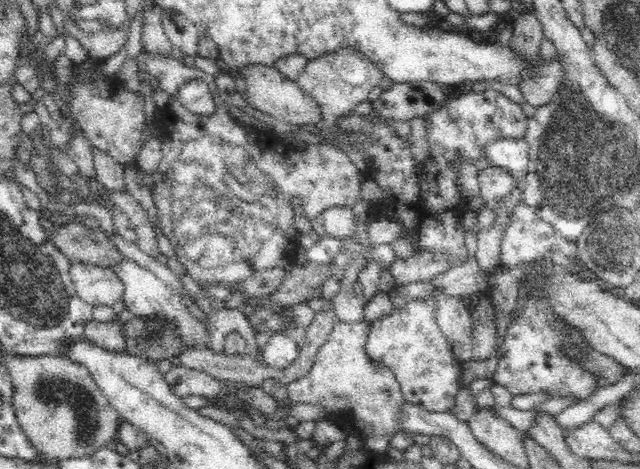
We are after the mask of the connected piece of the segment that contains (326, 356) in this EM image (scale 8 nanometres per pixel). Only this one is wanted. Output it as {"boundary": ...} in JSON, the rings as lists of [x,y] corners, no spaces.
{"boundary":[[[337,320],[335,322],[331,335],[329,335],[328,341],[318,348],[315,359],[313,360],[313,365],[311,366],[311,370],[309,371],[309,373],[303,378],[297,379],[296,381],[293,381],[286,385],[288,398],[292,403],[305,403],[305,405],[321,405],[323,409],[329,409],[331,413],[337,413],[337,415],[335,416],[335,418],[332,419],[332,421],[339,425],[339,427],[346,429],[347,432],[350,431],[349,422],[351,422],[352,419],[359,419],[359,421],[362,421],[365,424],[364,431],[366,435],[366,437],[362,438],[362,440],[368,437],[379,437],[379,435],[387,435],[387,433],[395,434],[396,432],[399,432],[399,425],[401,425],[401,422],[399,422],[399,416],[397,415],[399,415],[399,407],[401,407],[401,405],[405,403],[405,398],[403,397],[401,388],[397,383],[397,378],[393,377],[393,373],[390,373],[390,370],[386,369],[386,367],[380,367],[380,365],[376,365],[376,363],[369,361],[369,358],[366,357],[363,345],[367,341],[367,335],[369,334],[369,331],[370,325],[365,324],[365,322],[347,323],[344,321]]]}

